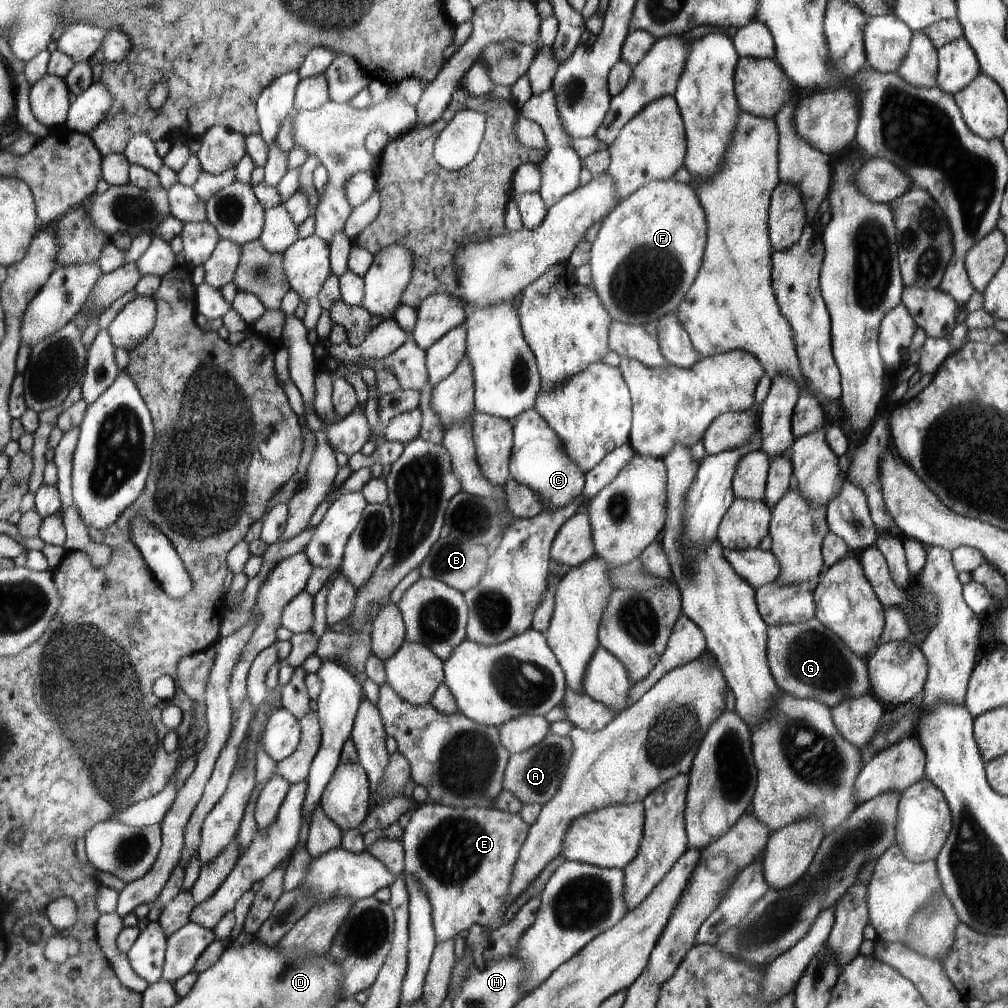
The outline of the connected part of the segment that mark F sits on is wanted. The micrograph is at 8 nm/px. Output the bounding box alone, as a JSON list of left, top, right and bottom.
[590,178,706,325]

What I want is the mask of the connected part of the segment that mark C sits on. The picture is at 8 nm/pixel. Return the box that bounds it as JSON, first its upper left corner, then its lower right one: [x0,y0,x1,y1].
[509,408,586,511]

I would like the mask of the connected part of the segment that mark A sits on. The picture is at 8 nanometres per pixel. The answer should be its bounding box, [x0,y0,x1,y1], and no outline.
[504,733,574,807]

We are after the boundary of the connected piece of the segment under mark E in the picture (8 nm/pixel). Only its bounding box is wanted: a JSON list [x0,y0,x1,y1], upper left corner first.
[403,802,528,942]

